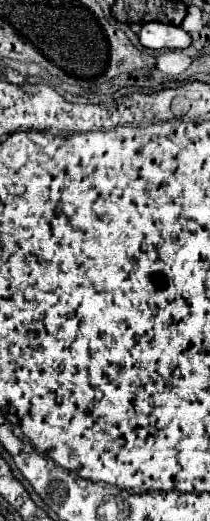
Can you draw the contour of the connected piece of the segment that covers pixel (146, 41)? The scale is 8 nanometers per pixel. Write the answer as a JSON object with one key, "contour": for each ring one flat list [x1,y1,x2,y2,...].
{"contour":[[145,22,141,24,139,42,149,50,181,50,191,44,191,36,181,26,165,22]]}

